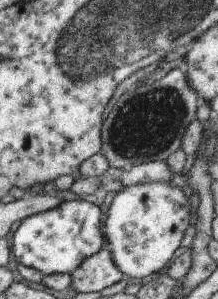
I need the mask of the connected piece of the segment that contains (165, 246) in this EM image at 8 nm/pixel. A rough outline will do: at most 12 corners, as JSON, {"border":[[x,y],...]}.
{"border":[[174,180],[121,187],[102,226],[114,266],[160,273],[190,224]]}

